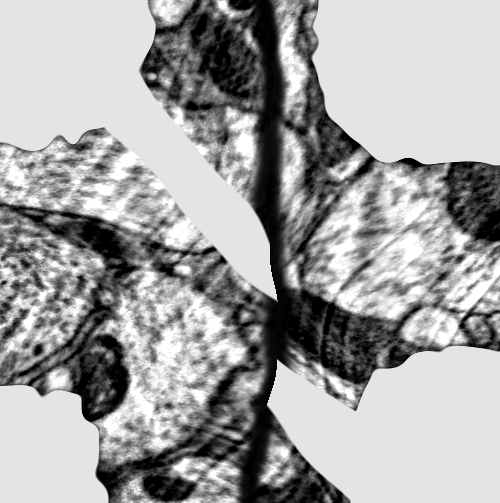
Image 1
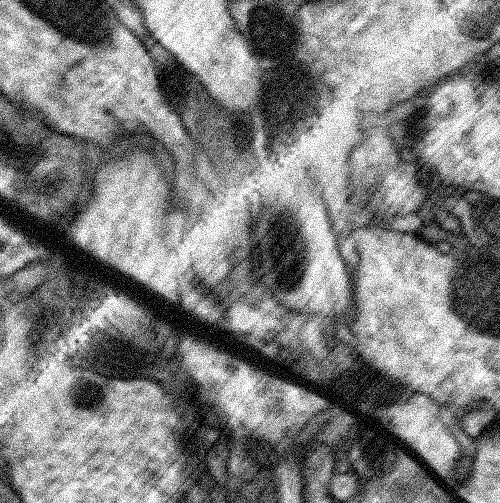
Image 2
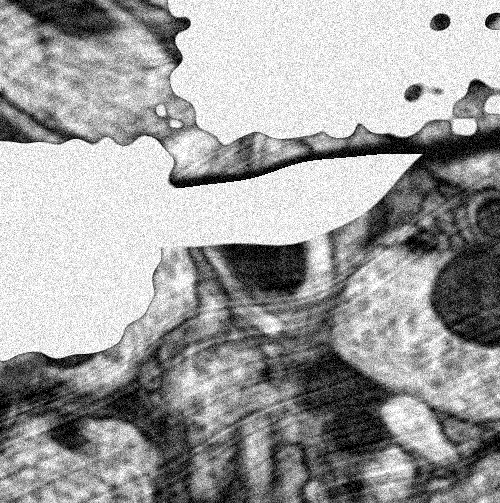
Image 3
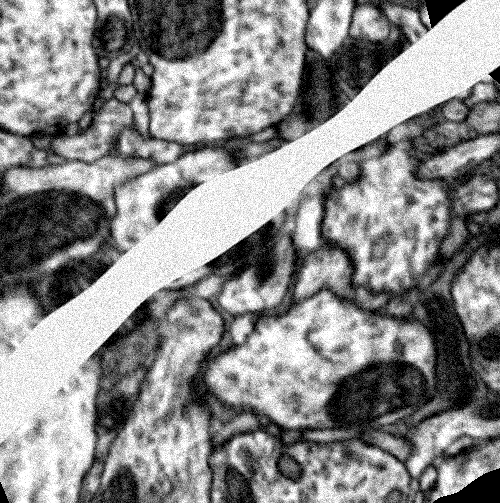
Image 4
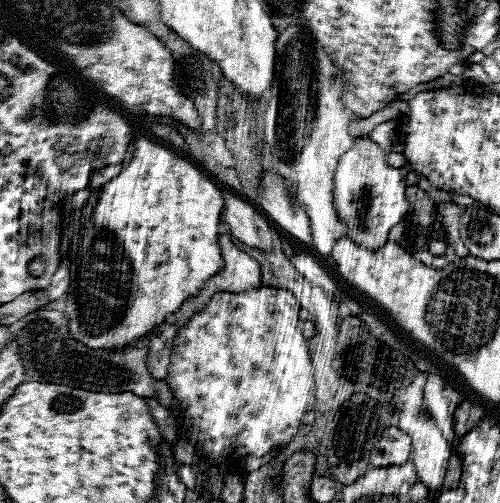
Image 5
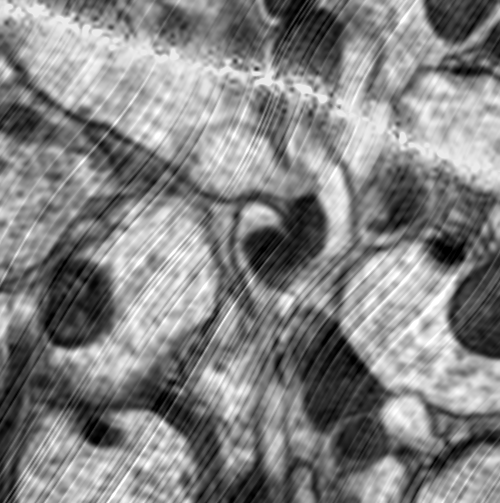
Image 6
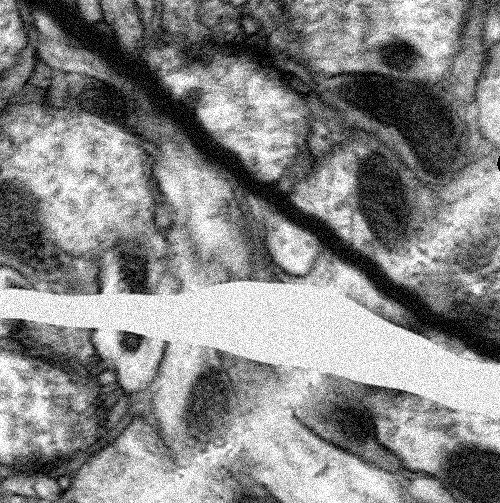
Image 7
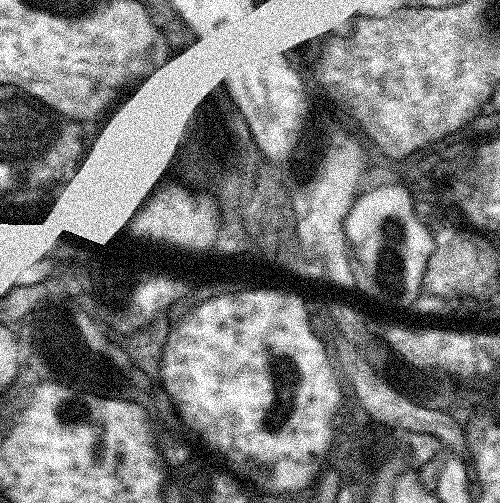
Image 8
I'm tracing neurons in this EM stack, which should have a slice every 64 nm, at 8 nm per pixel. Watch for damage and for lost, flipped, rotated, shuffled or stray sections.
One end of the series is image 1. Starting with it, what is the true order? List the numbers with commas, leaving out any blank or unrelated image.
1, 6, 3, 4, 2, 5, 7, 8

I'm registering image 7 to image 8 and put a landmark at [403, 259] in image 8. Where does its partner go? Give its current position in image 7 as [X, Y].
[122, 280]

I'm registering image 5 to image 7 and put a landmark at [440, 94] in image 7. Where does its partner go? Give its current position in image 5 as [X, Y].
[27, 370]

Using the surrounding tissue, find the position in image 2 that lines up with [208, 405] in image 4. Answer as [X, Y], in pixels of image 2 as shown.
[119, 160]

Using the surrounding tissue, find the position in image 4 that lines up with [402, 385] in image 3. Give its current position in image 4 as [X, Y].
[298, 48]

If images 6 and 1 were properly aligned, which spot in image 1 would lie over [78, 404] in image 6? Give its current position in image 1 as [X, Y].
[126, 466]

